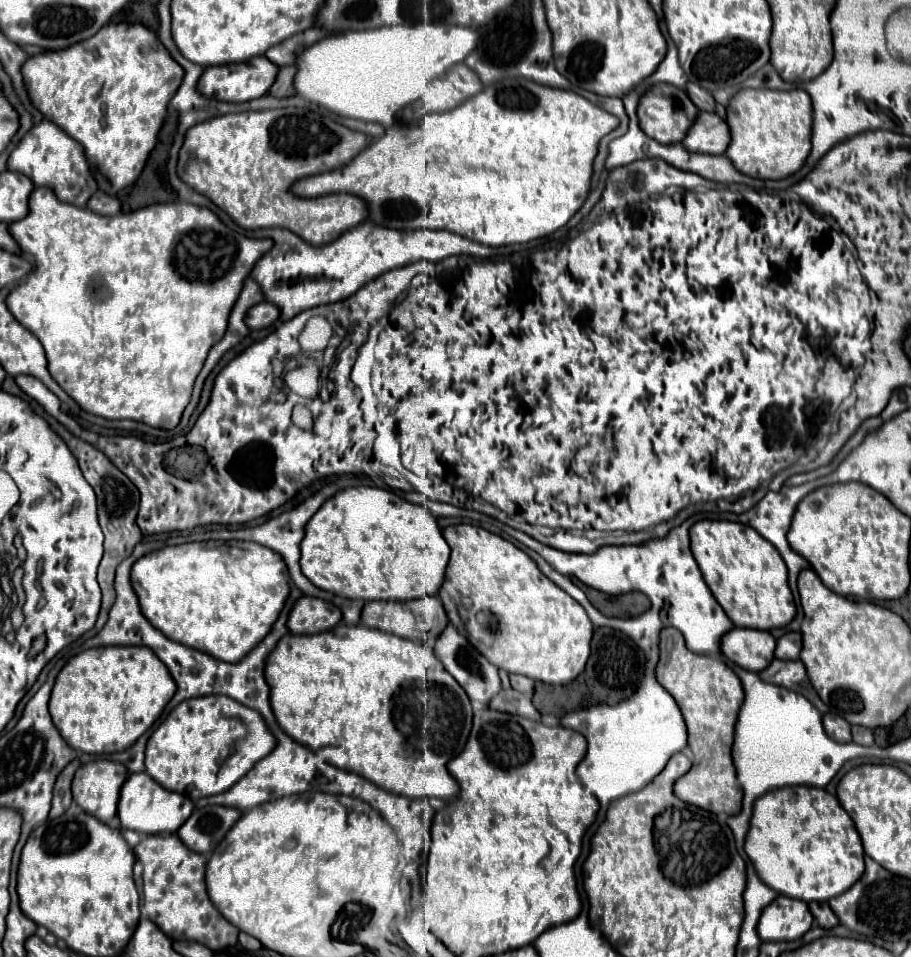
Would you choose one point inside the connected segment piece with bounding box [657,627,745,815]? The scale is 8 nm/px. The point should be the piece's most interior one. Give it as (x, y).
(709, 693)

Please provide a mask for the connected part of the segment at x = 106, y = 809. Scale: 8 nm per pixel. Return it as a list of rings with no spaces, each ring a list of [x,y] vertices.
[[[91,761],[77,769],[73,777],[73,801],[87,813],[111,823],[117,815],[119,791],[127,779],[127,767],[117,761]]]

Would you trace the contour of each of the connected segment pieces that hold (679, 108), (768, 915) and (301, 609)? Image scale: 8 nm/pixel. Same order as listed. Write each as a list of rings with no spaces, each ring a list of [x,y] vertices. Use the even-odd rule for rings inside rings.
[[[657,83],[653,89],[649,89],[641,97],[637,115],[641,121],[641,129],[645,129],[645,133],[649,137],[653,137],[655,141],[659,141],[663,145],[675,145],[675,143],[681,143],[685,139],[687,131],[691,129],[691,125],[695,123],[695,119],[699,115],[699,109],[689,99],[685,89],[669,85],[669,83]]]
[[[779,895],[777,901],[765,907],[757,931],[763,941],[795,941],[801,939],[813,925],[813,915],[805,901]]]
[[[301,597],[289,615],[287,627],[291,633],[315,635],[333,629],[337,623],[341,623],[341,619],[341,609],[333,603],[317,597]]]

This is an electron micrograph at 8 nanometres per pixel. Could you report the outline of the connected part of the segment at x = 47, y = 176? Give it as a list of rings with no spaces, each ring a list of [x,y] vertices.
[[[47,119],[41,121],[39,125],[35,125],[21,139],[21,143],[9,155],[7,169],[25,173],[35,183],[35,187],[49,187],[55,191],[55,195],[61,201],[73,203],[77,207],[85,207],[89,197],[97,191],[97,181],[91,175],[83,145],[79,141],[75,141],[73,137],[69,137],[59,125],[55,125]]]

